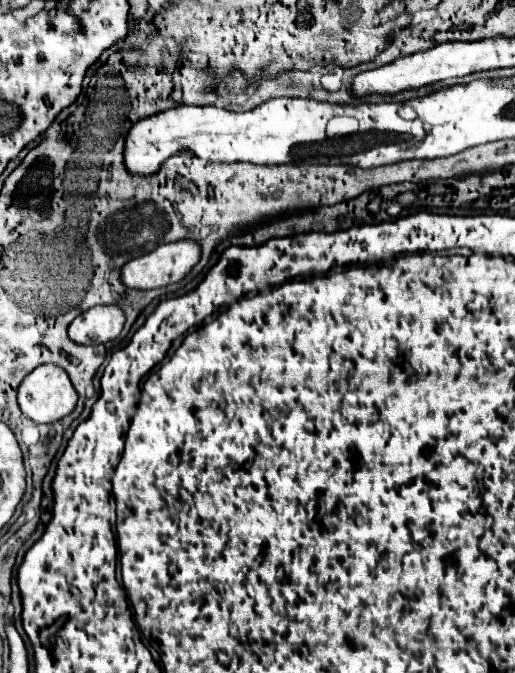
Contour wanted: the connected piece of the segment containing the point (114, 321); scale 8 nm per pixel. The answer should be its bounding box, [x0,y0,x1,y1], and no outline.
[67,306,125,344]

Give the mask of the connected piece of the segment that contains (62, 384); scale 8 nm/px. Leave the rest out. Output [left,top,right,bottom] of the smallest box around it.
[17,364,77,424]

